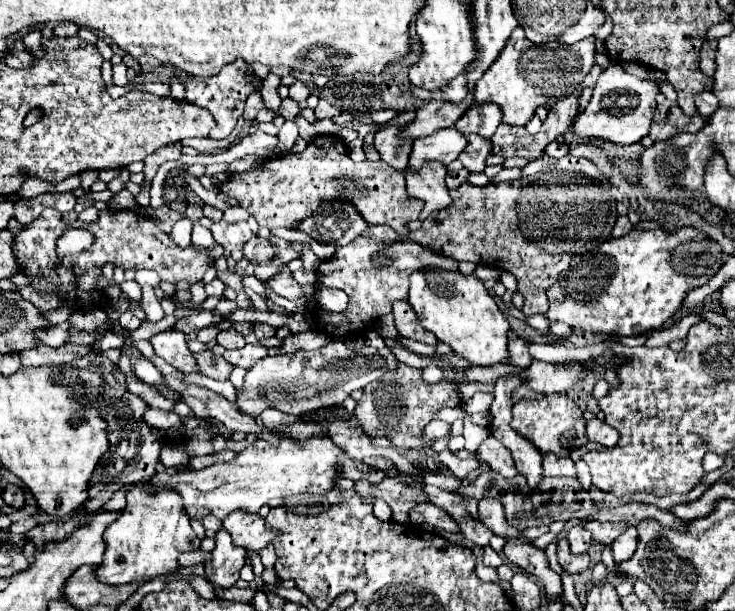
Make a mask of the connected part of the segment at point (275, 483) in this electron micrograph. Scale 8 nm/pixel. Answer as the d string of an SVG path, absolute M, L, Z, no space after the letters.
M328 431L320 433L320 435L312 435L306 439L280 439L278 445L272 445L264 439L256 439L252 441L246 449L242 449L240 453L236 453L236 457L232 461L218 461L202 471L166 471L160 469L150 481L148 485L156 487L156 489L168 489L168 491L176 491L182 497L182 505L186 509L186 515L190 519L202 521L206 515L214 515L220 521L224 521L230 513L234 511L244 511L244 513L258 513L258 509L268 503L270 499L280 499L280 497L292 497L292 495L302 495L302 493L320 493L326 495L332 489L336 489L336 481L340 479L340 465L344 461L344 453L346 449L336 445L334 439L330 437Z

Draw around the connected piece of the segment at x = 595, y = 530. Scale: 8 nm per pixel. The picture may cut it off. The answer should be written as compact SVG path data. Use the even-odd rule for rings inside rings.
M590 521L590 533L594 535L596 543L610 545L620 533L624 533L624 523L602 523L602 521Z

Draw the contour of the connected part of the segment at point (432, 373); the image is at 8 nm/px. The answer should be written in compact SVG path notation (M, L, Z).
M430 365L430 367L424 367L422 369L422 379L424 383L440 383L444 377L442 377L442 369L438 369L436 365Z

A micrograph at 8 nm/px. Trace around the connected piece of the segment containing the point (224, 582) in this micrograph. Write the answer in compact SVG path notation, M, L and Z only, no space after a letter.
M220 529L214 541L216 547L204 567L204 573L216 589L230 589L240 579L240 569L246 561L246 553L244 549L234 549L230 533L226 529Z

